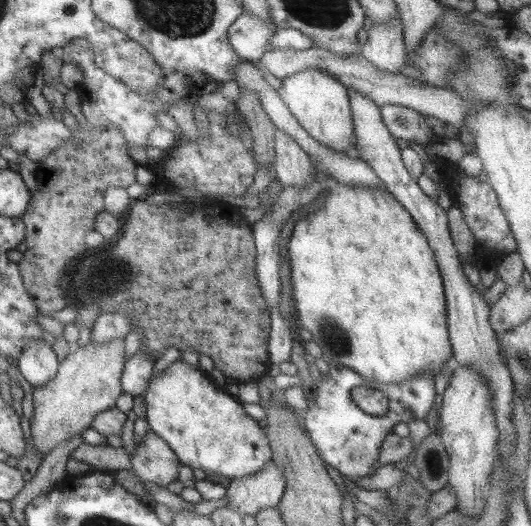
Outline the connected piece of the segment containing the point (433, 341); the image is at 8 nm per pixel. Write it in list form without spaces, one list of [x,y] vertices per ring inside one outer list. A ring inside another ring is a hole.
[[[333,183],[328,187],[325,200],[317,205],[315,211],[305,214],[296,222],[291,240],[288,243],[288,259],[290,260],[292,284],[294,286],[294,299],[296,302],[295,317],[301,328],[313,334],[312,341],[322,348],[322,354],[332,360],[343,363],[343,366],[354,370],[367,380],[376,380],[383,384],[399,384],[408,378],[413,378],[430,370],[437,374],[448,362],[454,361],[452,344],[447,332],[447,303],[444,293],[444,284],[441,271],[438,268],[435,254],[423,232],[417,227],[415,221],[401,203],[387,191],[381,188],[353,187]]]

